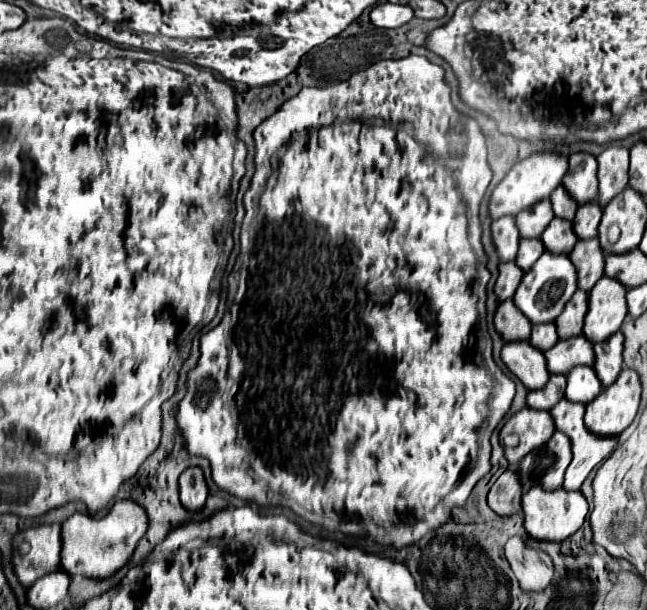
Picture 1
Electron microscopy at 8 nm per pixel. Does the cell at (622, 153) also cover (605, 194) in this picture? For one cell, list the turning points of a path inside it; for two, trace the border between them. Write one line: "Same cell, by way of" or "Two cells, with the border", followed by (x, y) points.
Same cell, by way of (605, 187)

